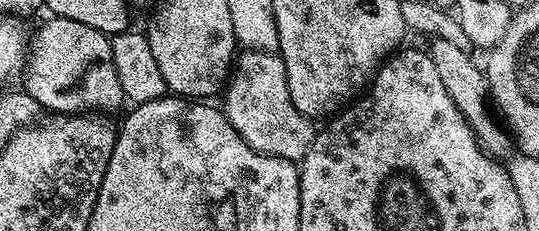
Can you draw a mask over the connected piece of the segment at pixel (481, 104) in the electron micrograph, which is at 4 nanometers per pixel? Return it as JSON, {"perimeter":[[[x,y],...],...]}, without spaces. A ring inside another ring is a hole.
{"perimeter":[[[440,38],[434,41],[433,45],[428,45],[427,51],[429,57],[435,62],[435,71],[439,73],[439,79],[443,81],[447,94],[451,94],[451,100],[455,102],[455,106],[459,106],[459,114],[463,114],[463,118],[476,134],[477,140],[481,143],[481,149],[494,158],[508,157],[515,144],[510,133],[504,127],[497,128],[496,122],[493,121],[494,113],[487,103],[487,97],[490,95],[489,82],[482,65],[473,64],[472,58],[467,54],[468,51],[455,46],[455,42],[447,42]],[[485,100],[487,105],[485,105]]]}

